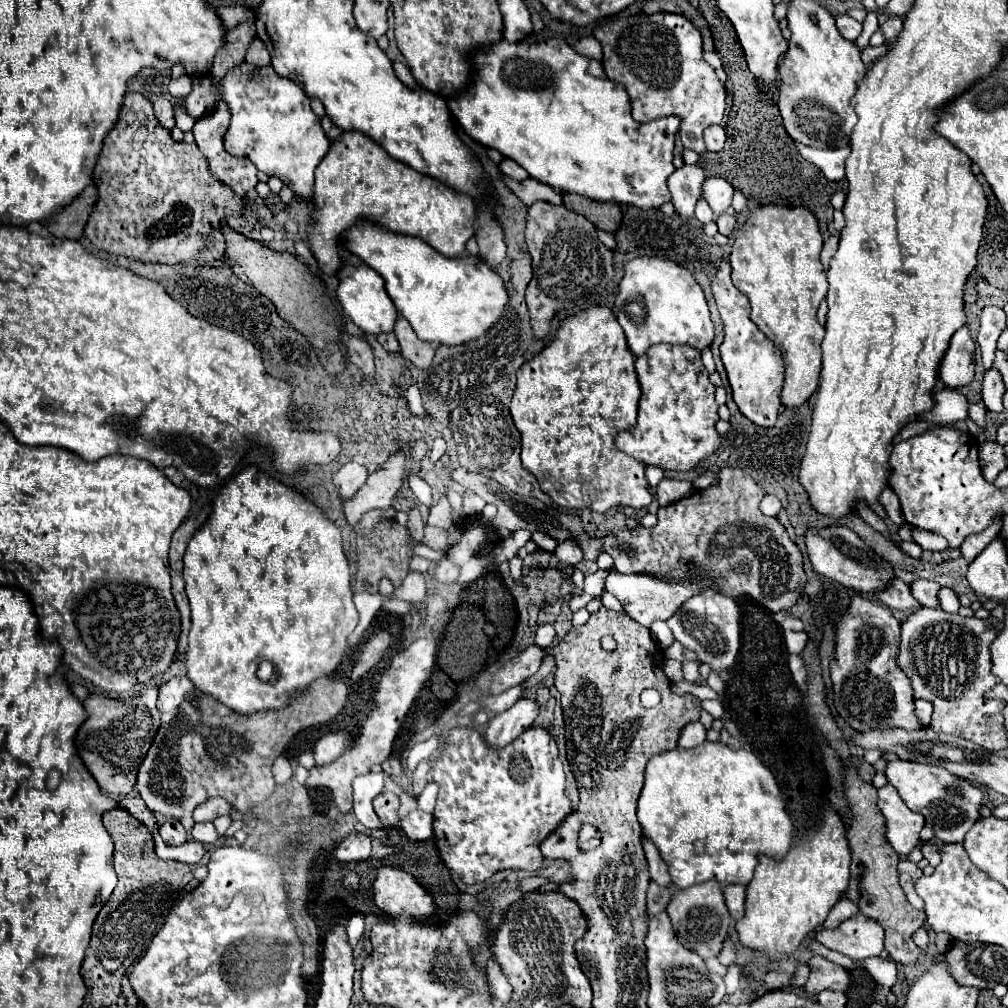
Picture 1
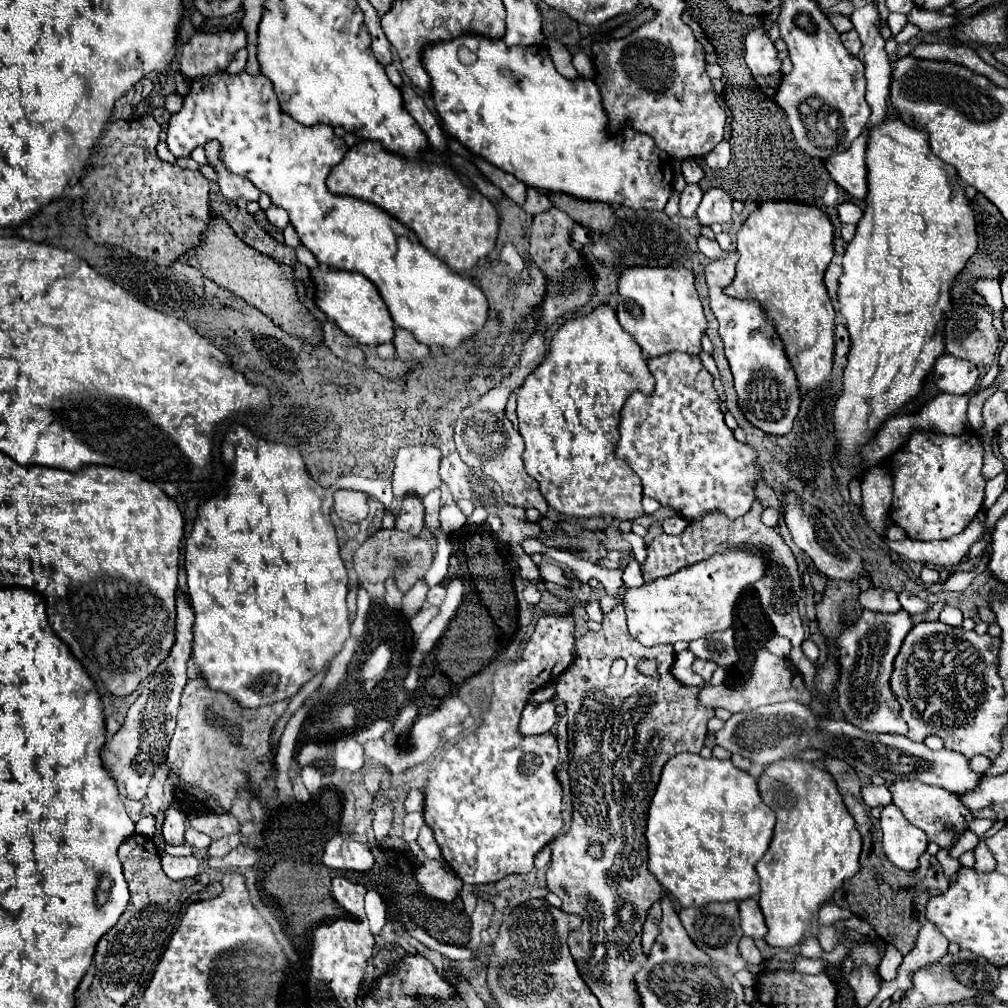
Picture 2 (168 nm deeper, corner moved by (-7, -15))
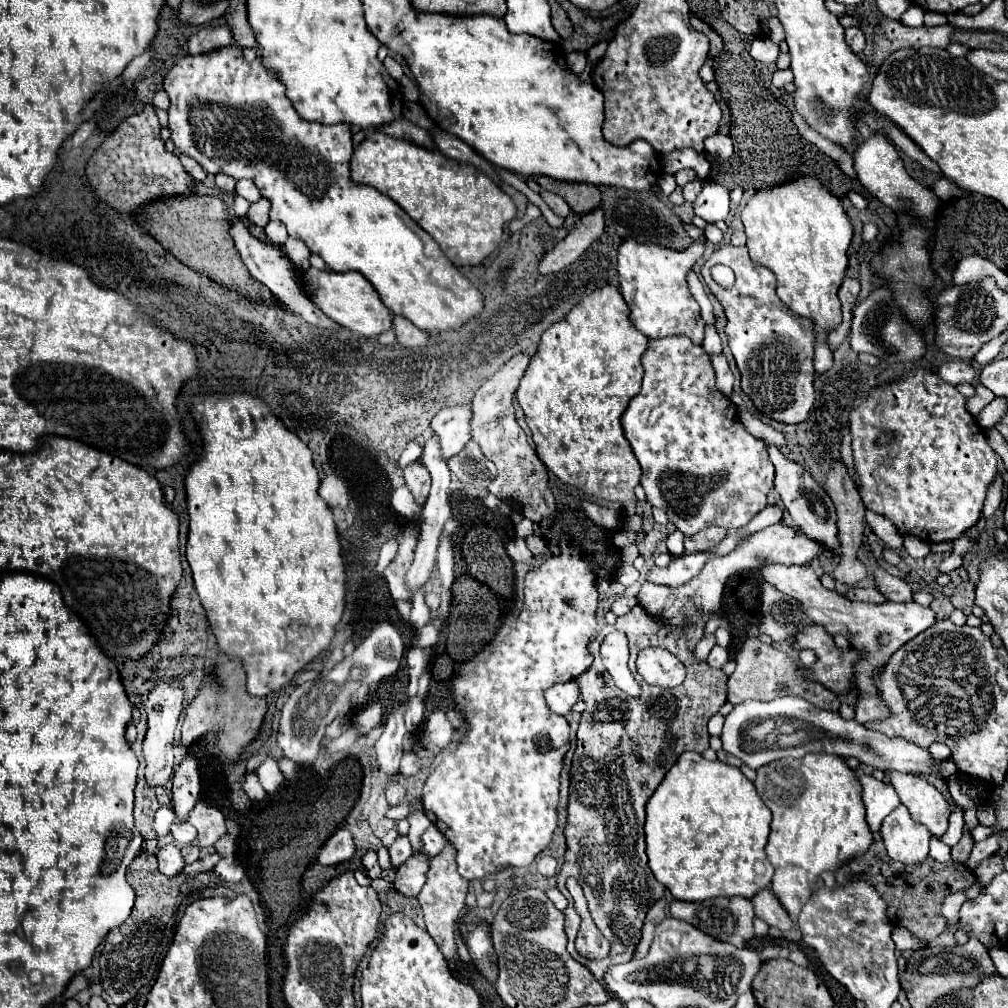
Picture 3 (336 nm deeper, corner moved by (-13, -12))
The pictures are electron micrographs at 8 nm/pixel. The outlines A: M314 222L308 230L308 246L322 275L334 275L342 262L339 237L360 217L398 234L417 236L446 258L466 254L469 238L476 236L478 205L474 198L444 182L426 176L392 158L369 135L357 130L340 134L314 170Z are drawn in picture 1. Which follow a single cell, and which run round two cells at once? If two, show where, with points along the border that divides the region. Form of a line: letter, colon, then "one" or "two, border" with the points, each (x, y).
A: one

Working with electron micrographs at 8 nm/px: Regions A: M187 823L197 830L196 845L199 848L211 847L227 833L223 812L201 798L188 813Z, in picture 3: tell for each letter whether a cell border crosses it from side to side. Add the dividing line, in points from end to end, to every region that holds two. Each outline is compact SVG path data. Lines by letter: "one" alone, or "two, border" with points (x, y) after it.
A: one

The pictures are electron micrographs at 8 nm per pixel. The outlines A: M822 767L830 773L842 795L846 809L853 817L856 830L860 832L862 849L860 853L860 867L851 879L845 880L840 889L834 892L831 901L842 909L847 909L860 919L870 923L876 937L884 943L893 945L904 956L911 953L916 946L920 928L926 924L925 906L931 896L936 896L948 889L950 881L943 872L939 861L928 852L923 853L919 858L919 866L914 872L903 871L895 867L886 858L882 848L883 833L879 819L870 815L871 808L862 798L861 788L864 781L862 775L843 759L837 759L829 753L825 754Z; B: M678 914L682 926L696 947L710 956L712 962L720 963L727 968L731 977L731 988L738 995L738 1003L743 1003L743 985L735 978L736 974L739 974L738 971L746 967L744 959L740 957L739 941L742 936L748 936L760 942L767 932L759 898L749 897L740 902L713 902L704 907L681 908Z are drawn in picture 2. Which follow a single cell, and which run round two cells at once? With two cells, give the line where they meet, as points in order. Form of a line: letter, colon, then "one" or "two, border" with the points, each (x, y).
A: one
B: two, border (738, 902), (737, 911), (743, 935)

